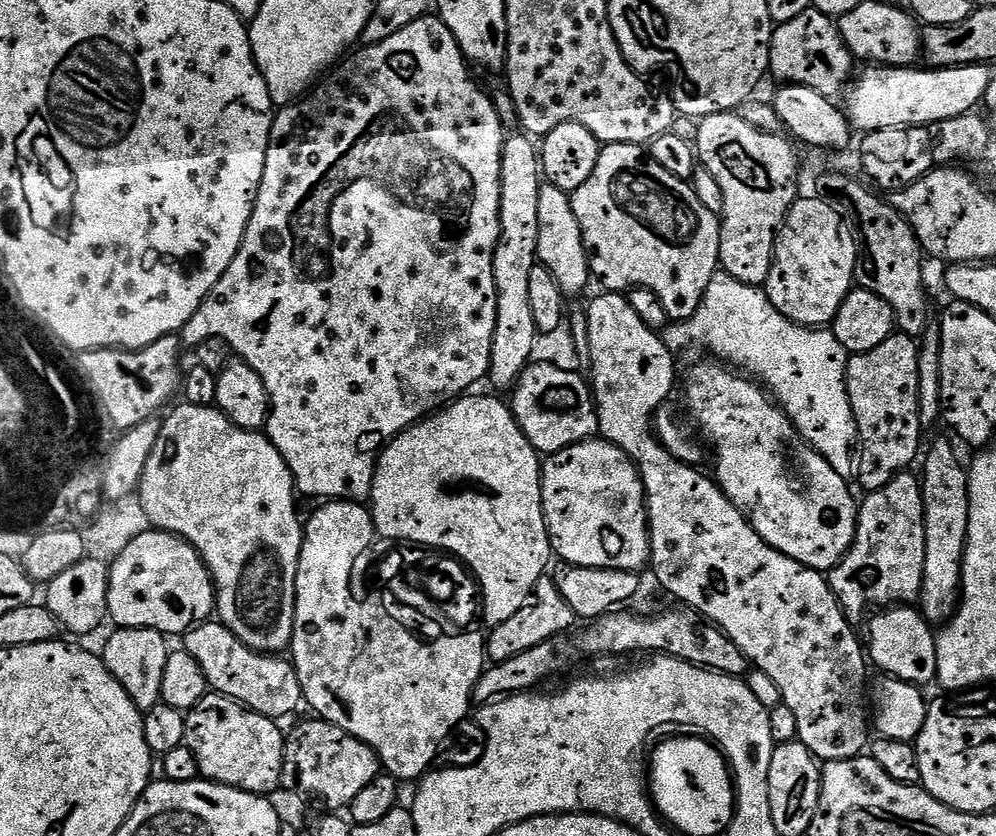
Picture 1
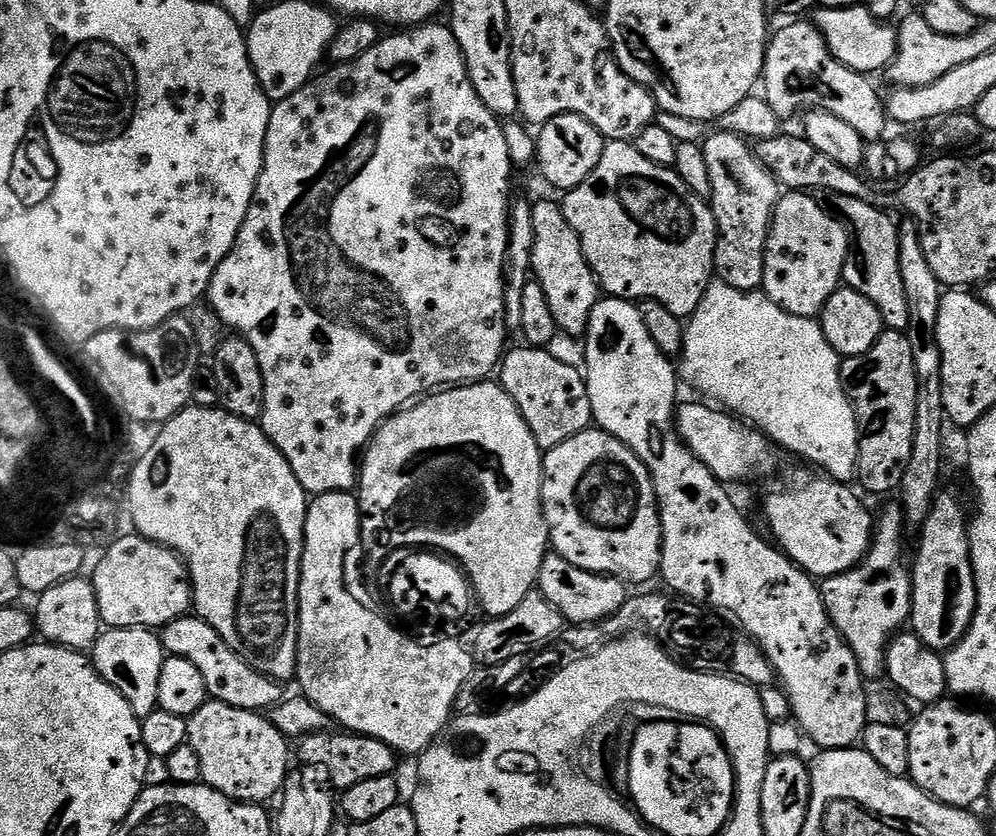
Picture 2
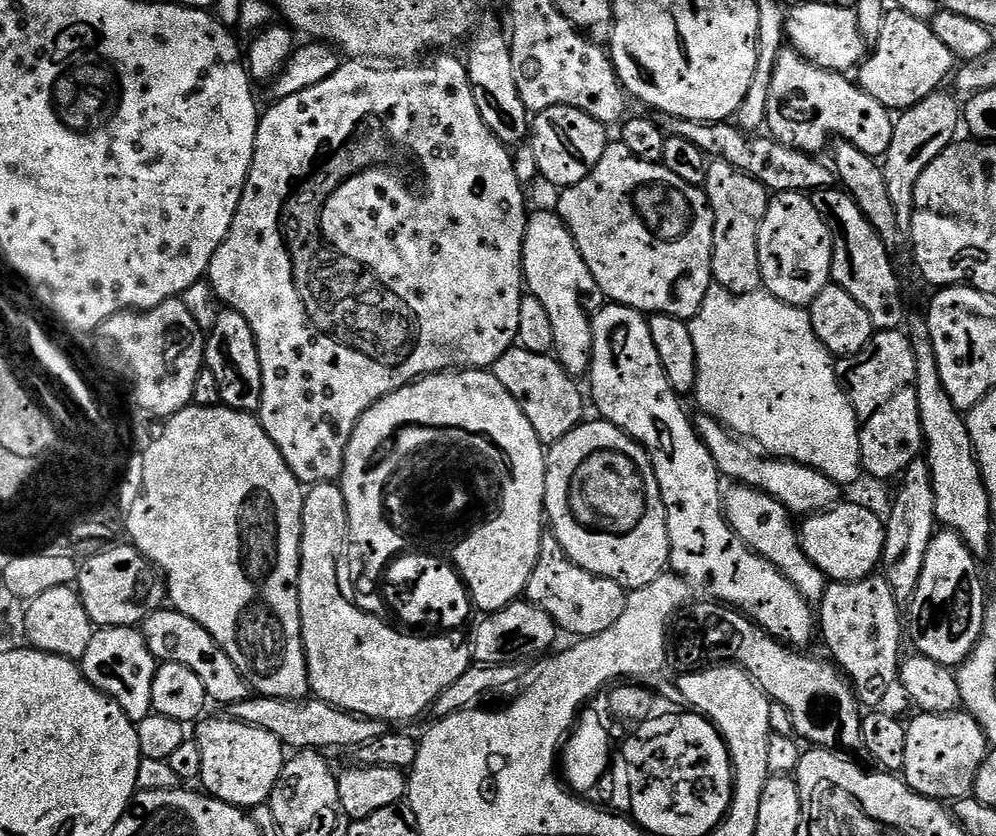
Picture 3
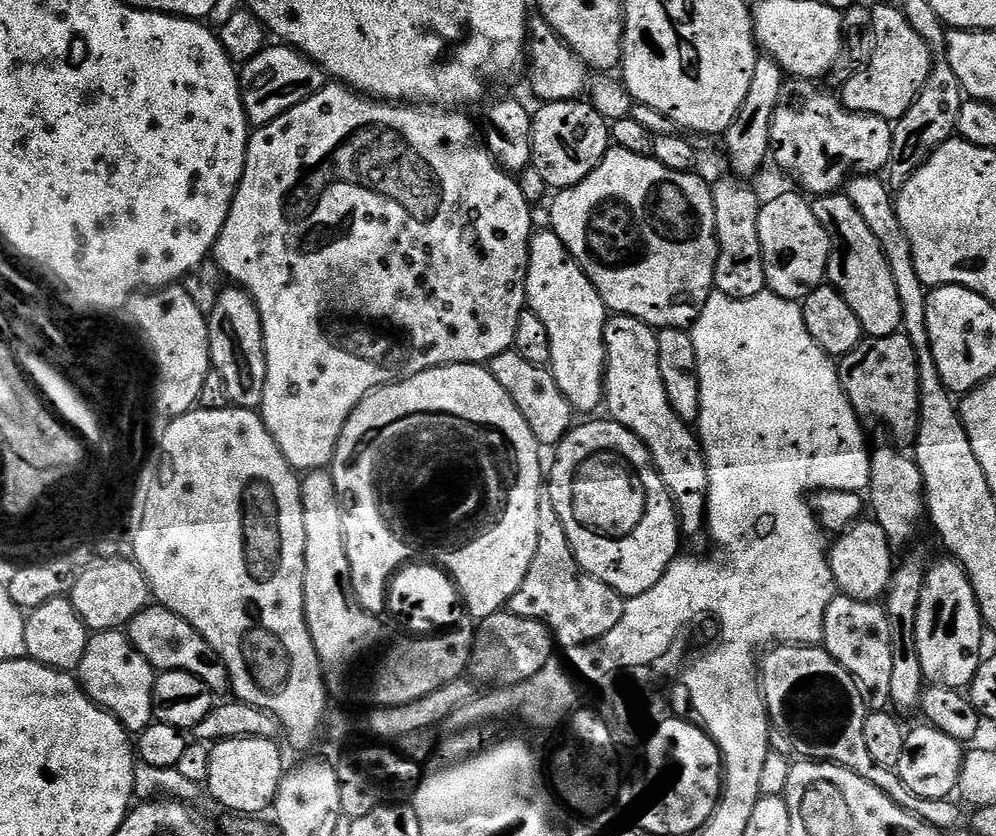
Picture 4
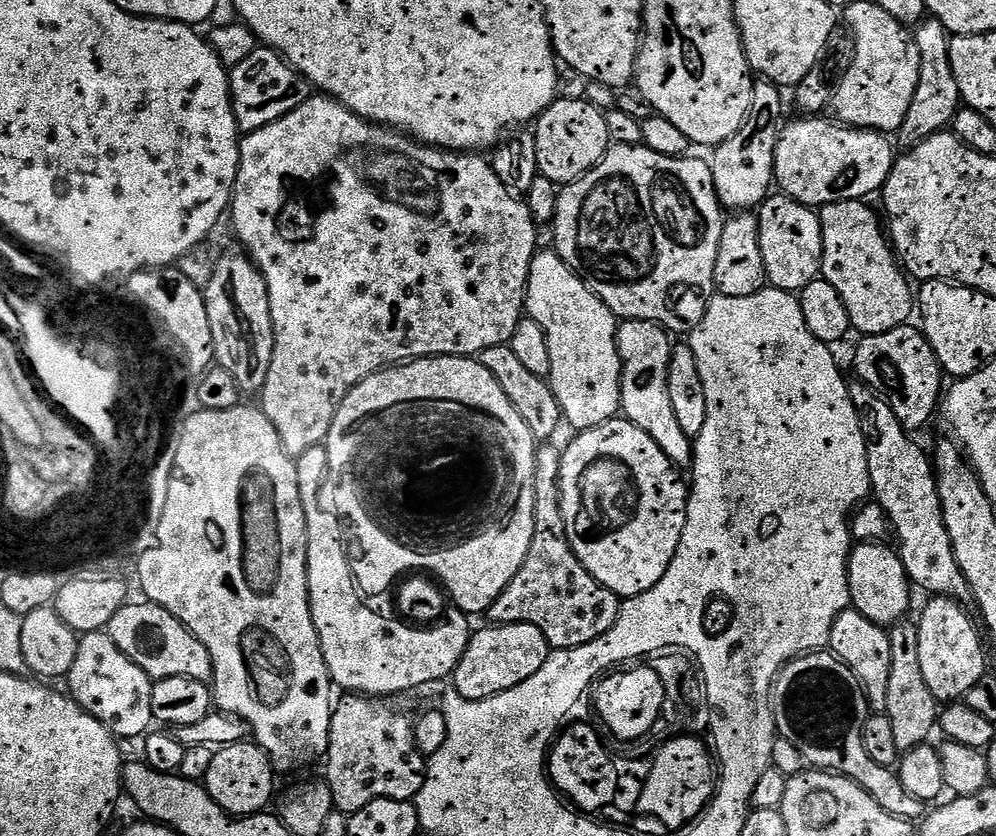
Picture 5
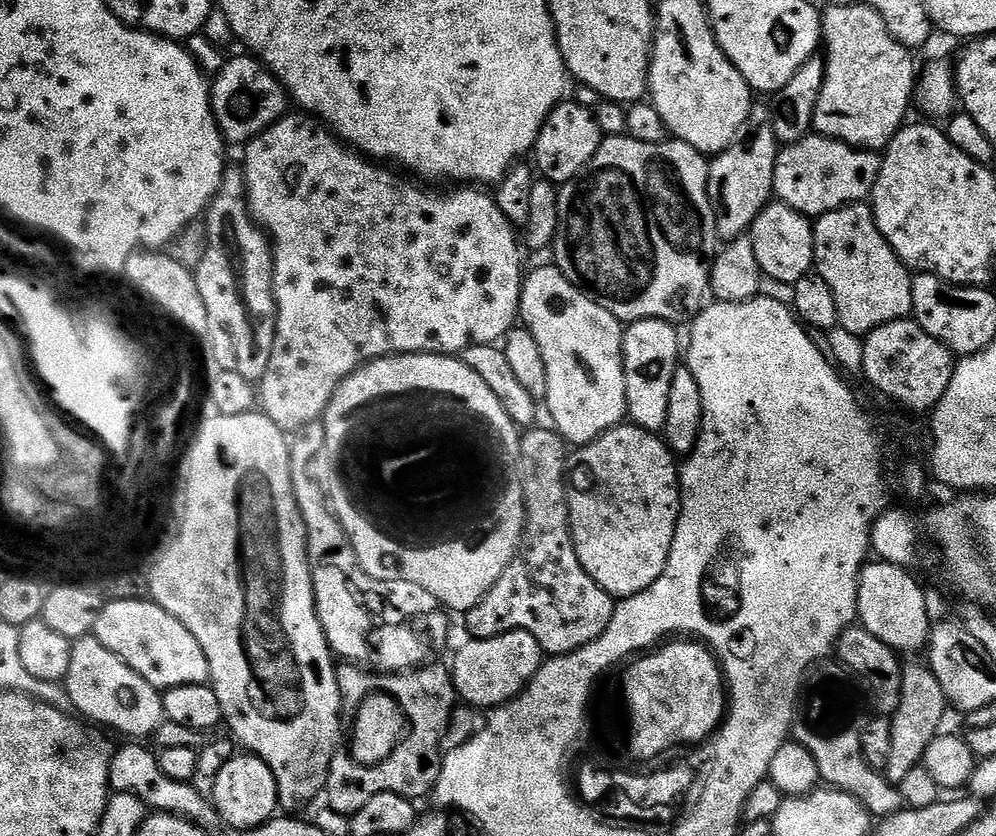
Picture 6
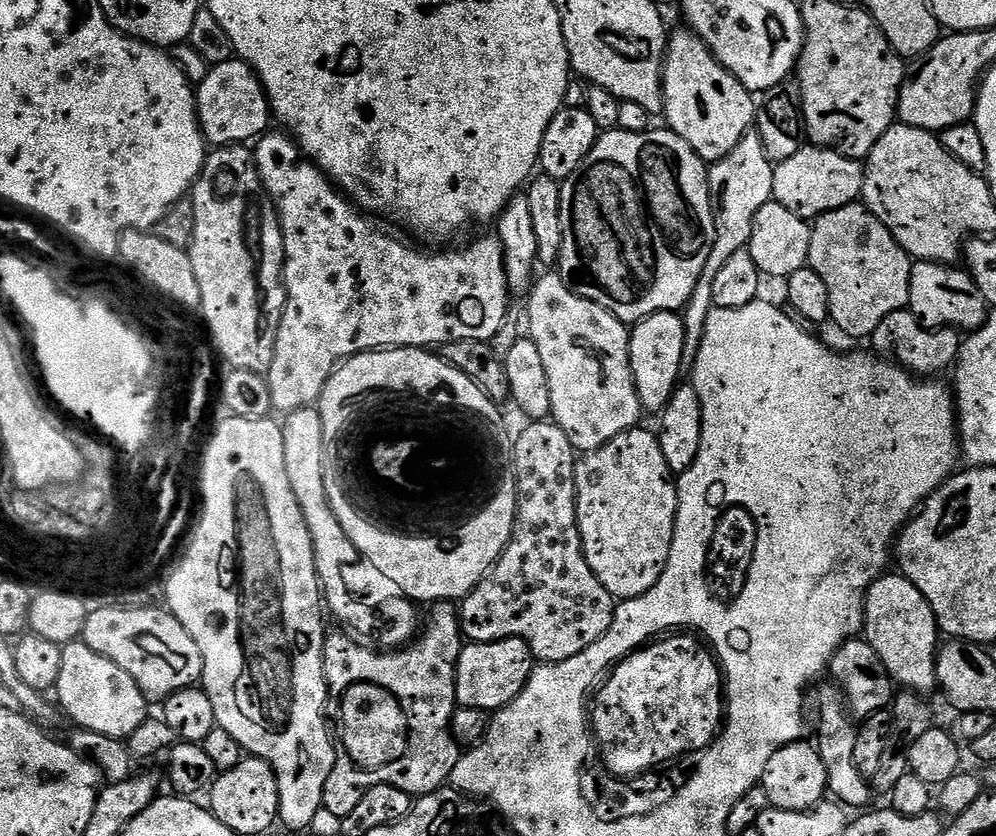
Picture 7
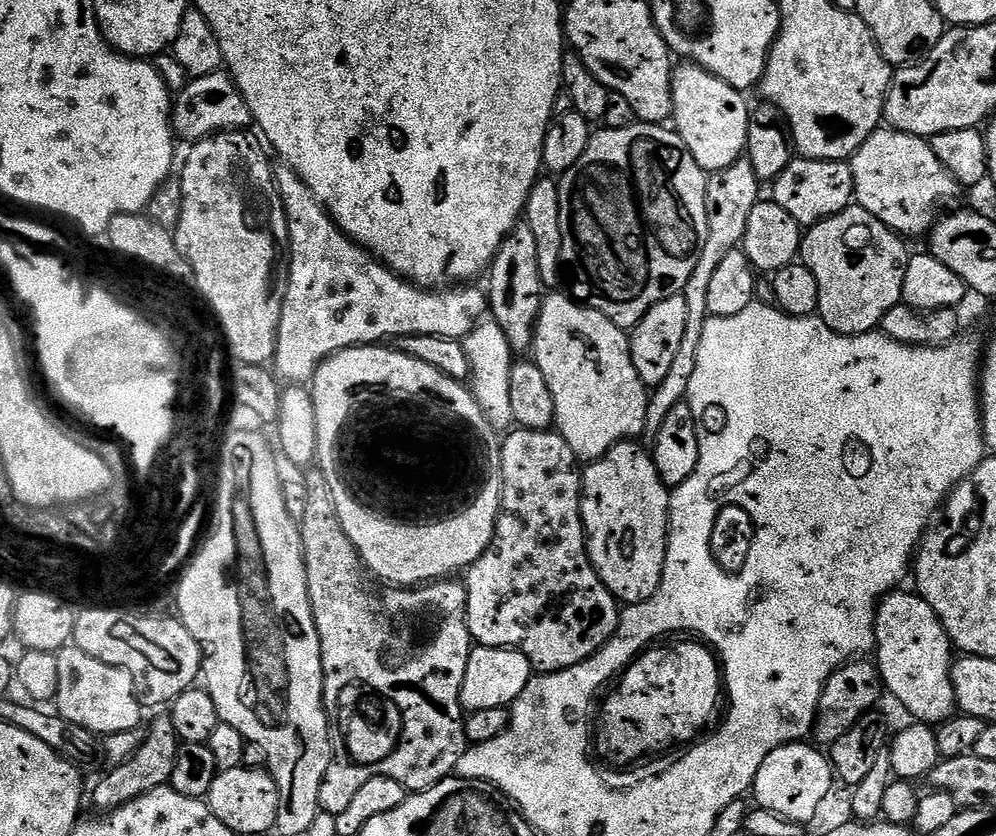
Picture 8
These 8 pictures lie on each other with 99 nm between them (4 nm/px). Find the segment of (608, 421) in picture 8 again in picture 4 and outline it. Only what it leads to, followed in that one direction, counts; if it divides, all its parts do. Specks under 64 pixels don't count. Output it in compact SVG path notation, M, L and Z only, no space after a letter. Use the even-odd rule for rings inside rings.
M551 230L537 231L533 235L532 243L528 245L528 277L526 278L528 291L527 307L550 330L550 354L552 362L550 371L552 377L558 382L558 388L572 404L577 413L592 412L596 407L601 407L604 400L604 370L606 357L604 355L604 327L610 319L607 306L602 302L598 290L586 278L582 266L578 266L576 259L566 250L562 238Z

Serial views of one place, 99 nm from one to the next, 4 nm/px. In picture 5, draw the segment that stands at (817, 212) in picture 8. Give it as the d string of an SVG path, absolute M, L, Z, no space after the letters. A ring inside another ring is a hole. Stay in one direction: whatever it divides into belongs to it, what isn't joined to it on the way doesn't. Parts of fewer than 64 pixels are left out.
M799 118L793 124L785 123L776 143L776 166L774 184L783 195L813 210L825 208L828 204L843 200L864 200L883 189L886 178L894 163L894 151L887 135L870 128L850 128L831 119Z

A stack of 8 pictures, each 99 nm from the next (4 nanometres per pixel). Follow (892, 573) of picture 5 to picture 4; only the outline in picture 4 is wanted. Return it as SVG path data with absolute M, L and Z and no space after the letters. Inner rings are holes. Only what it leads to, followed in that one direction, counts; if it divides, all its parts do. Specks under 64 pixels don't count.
M856 522L847 531L835 537L836 545L830 548L832 573L836 578L836 587L841 593L855 600L876 602L887 593L894 571L894 551L887 540L882 526L875 522L862 524Z

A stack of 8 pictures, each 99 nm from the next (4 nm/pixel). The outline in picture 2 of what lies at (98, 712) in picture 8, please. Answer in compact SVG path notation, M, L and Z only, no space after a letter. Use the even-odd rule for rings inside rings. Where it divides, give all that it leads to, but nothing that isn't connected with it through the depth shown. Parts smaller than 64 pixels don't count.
M151 627L114 628L101 631L94 647L90 649L90 659L99 674L126 702L138 717L149 716L158 707L158 678L166 659L164 643Z

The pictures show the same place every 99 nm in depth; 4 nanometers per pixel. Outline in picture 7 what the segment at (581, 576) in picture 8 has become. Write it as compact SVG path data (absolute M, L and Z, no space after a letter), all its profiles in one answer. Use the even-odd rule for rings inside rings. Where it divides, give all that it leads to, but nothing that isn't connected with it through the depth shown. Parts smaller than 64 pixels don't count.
M537 420L525 423L525 425L525 428L517 436L515 433L512 444L512 469L516 479L516 521L512 537L506 550L498 558L496 565L484 575L482 582L478 582L475 590L464 597L459 605L460 630L465 641L474 644L518 638L522 642L526 642L526 646L530 646L533 657L537 661L545 664L557 664L558 662L566 662L566 658L574 658L574 654L582 654L582 650L586 650L586 646L594 646L594 642L598 642L598 638L602 638L602 634L606 634L610 630L612 619L616 613L617 601L606 590L606 586L602 586L602 582L598 582L594 570L590 570L584 557L584 543L576 521L576 462L578 459L576 449L573 448L570 438L566 438L566 430L559 428L555 422Z

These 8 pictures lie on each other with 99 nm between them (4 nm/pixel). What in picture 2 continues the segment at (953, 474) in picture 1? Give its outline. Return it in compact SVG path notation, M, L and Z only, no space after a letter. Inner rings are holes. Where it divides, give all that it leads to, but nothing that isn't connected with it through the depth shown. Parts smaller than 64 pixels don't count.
M947 490L941 491L937 495L936 501L932 503L930 514L926 518L924 527L919 529L918 536L920 536L920 545L916 548L916 561L911 561L910 564L912 574L912 615L910 617L910 628L923 644L930 646L938 653L944 654L958 642L962 642L962 638L970 630L970 622L976 613L976 583L974 582L974 570L972 569L972 547L968 544L968 524L966 523L966 516L964 520L964 508L960 505L959 498L951 496Z

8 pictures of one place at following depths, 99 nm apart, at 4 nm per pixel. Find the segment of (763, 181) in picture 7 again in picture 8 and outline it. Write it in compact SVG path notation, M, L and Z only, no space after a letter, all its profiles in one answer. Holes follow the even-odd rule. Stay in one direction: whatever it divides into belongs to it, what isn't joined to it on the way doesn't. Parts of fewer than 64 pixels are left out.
M746 158L734 162L734 166L726 166L726 170L714 172L708 176L706 190L706 210L708 211L708 237L706 246L702 246L702 258L698 266L694 266L694 274L690 274L690 282L686 282L683 296L686 298L686 334L682 337L682 346L678 355L670 365L666 378L651 389L646 410L646 426L643 439L654 442L658 438L658 430L662 430L662 422L674 406L685 403L690 386L690 378L694 378L694 366L698 362L698 345L702 342L702 326L709 318L706 306L706 293L709 290L714 270L722 263L722 258L730 254L730 250L740 248L744 243L746 222L750 219L750 210L761 199L762 181L754 174L754 166Z

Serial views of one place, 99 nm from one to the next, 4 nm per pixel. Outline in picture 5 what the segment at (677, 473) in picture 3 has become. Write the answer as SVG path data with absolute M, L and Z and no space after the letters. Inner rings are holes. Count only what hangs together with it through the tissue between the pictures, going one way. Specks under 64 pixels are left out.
M625 320L617 327L616 345L620 351L620 406L631 424L646 430L654 442L677 466L692 462L693 437L682 434L674 410L670 407L670 394L666 390L666 374L672 357L673 341L669 333L653 320Z

